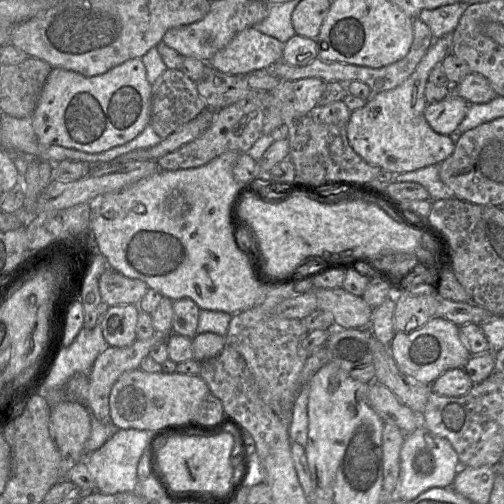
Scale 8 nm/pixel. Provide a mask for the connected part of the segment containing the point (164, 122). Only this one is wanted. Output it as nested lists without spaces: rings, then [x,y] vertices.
[[[167,68],[152,84],[150,124],[161,139],[194,119],[204,109],[206,103],[198,93],[196,82],[178,69]]]

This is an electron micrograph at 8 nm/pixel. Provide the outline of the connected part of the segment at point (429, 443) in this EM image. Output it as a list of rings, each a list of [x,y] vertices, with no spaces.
[[[424,425],[405,435],[400,451],[400,473],[394,496],[385,496],[388,501],[407,503],[431,488],[450,488],[460,469],[460,461],[451,443],[430,432]]]

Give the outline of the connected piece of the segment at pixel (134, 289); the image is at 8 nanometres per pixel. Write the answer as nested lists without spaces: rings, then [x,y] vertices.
[[[109,267],[99,278],[101,300],[109,307],[123,304],[138,305],[148,289],[145,282],[128,278]]]

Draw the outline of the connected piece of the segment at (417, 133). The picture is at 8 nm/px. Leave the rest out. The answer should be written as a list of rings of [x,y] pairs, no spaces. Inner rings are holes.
[[[453,33],[435,39],[415,71],[398,87],[373,93],[362,108],[351,112],[347,123],[347,136],[353,150],[366,162],[394,174],[418,170],[430,165],[437,165],[446,160],[455,149],[450,136],[436,133],[427,123],[424,110],[427,107],[425,88],[430,72],[452,53]]]

